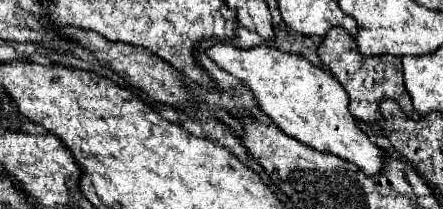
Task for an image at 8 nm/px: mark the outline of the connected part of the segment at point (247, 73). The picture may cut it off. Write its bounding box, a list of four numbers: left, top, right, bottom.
[207,42,385,176]

